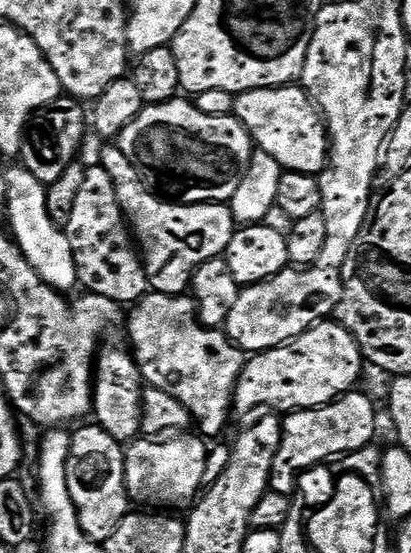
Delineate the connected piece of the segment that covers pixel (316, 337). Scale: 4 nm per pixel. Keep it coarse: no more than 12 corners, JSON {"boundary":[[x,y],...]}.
{"boundary":[[337,321],[247,358],[234,411],[323,407],[359,386]]}

